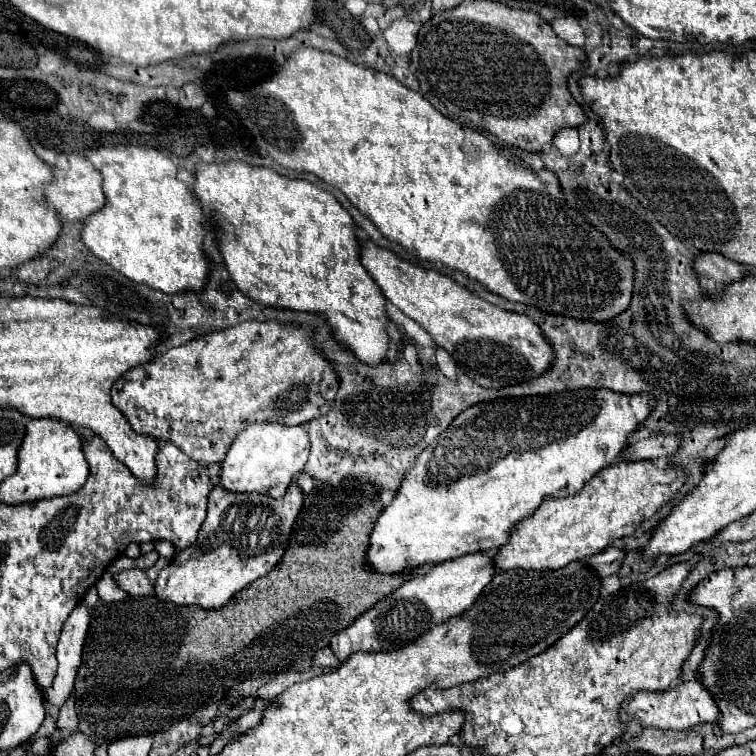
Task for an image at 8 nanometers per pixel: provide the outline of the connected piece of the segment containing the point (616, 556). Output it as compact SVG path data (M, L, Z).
M610 545L606 547L606 551L594 555L588 559L588 565L592 569L598 571L598 575L602 577L608 577L608 575L616 575L622 567L622 561L626 557L626 551L622 547L616 547L616 545Z

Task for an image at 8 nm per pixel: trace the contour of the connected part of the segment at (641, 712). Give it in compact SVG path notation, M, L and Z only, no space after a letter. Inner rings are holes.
M700 679L684 681L668 691L652 691L652 693L636 693L636 697L630 703L630 713L642 721L644 727L654 729L692 729L700 723L716 723L720 717L720 709L716 709L716 701L712 701L712 695L704 685L700 685Z

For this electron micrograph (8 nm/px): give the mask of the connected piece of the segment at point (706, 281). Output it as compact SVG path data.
M700 251L694 257L694 273L700 281L700 287L708 295L716 295L724 285L748 275L748 271L742 265L722 257L720 253L706 251Z

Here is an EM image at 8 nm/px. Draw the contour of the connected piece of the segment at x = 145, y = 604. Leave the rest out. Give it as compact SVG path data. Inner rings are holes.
M374 477L362 483L350 481L350 485L332 485L332 481L328 481L326 485L318 485L314 493L306 497L304 509L292 527L290 545L274 573L238 591L224 607L206 611L198 605L178 607L158 597L132 595L118 603L96 603L84 643L82 665L74 683L80 731L86 737L94 743L98 743L98 739L110 743L112 739L130 735L154 737L166 731L168 723L174 725L182 719L192 719L200 725L210 725L218 719L234 721L240 717L236 709L238 701L232 699L232 689L238 683L306 665L318 649L328 645L330 637L352 625L356 617L366 613L404 581L412 579L412 571L382 575L366 563L372 527L384 509ZM334 489L340 489L344 497L332 497Z

